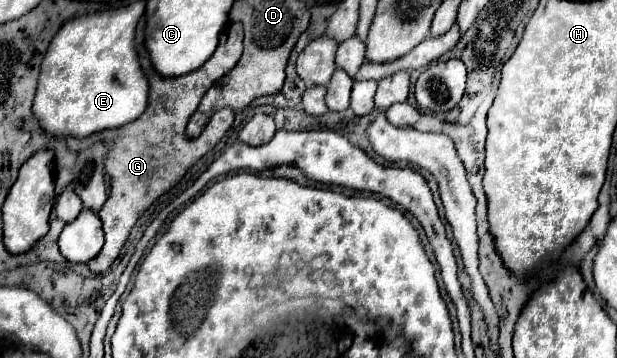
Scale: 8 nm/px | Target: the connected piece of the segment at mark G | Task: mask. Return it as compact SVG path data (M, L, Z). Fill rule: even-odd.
M230 22L220 34L220 44L212 54L212 58L204 66L200 66L200 70L176 78L160 76L158 72L154 72L152 62L148 62L148 66L144 68L148 80L152 82L148 110L140 118L136 118L136 122L128 122L128 126L102 132L100 134L102 138L96 138L96 140L112 142L112 148L106 156L106 174L110 176L110 198L106 200L104 208L98 212L104 224L106 244L100 250L100 254L88 262L92 274L104 272L118 258L124 242L130 236L132 226L142 216L142 212L148 210L162 194L172 190L186 174L188 166L180 158L180 148L188 142L184 138L188 118L198 108L206 90L216 80L220 80L228 70L232 70L232 66L236 66L236 62L242 56L242 40L244 40L242 24Z

